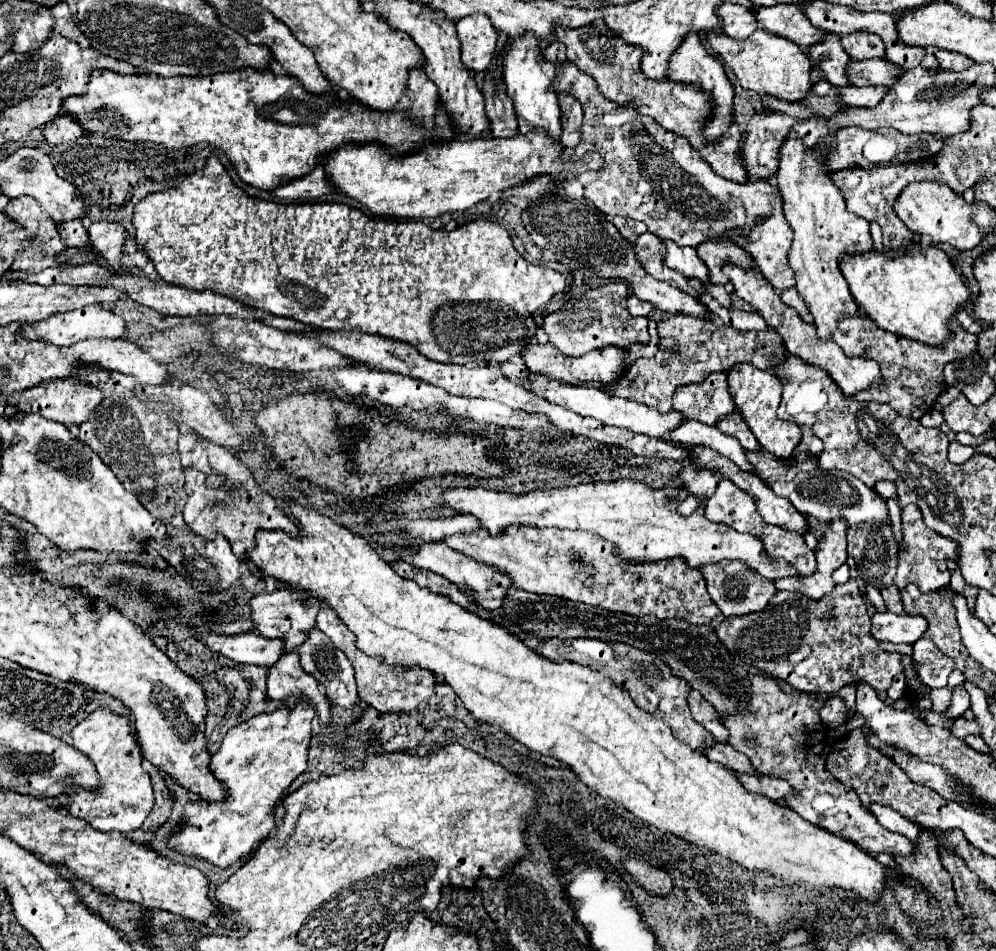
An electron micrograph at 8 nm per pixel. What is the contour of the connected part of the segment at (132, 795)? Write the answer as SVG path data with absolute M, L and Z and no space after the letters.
M96 709L84 721L80 721L70 735L72 745L94 761L100 775L100 789L88 793L84 789L68 785L70 803L64 805L66 811L74 817L86 819L94 829L104 833L128 833L138 829L154 807L154 793L150 775L142 769L142 751L136 741L136 735L132 735L128 717L116 715L110 709Z

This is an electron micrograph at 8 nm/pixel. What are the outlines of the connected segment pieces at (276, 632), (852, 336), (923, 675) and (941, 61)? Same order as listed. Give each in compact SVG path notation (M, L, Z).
M276 589L272 593L254 595L250 601L252 621L256 631L266 639L282 639L286 651L296 651L302 641L306 641L306 633L316 627L316 609L320 607L320 599L308 599L304 591L292 589Z
M866 313L840 317L838 327L832 331L833 341L846 355L874 359L880 365L880 373L882 373L882 381L876 387L868 387L866 391L860 391L858 395L850 395L848 399L888 403L900 415L910 419L920 419L926 411L934 407L936 397L946 389L944 375L942 375L944 365L974 353L978 345L978 335L964 331L960 323L950 319L948 329L952 329L952 337L946 339L942 345L932 347L914 339L906 339L888 331L882 331Z
M930 639L914 643L914 661L918 663L918 677L932 689L946 687L950 673L956 669L954 661L944 657Z
M932 49L934 57L938 59L938 65L942 69L948 69L948 71L964 71L968 67L974 65L972 59L968 59L966 55L960 55L960 53L954 53L954 51L946 51L946 49Z

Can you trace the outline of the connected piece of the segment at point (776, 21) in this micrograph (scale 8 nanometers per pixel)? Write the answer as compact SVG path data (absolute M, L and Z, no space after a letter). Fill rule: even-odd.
M772 5L754 11L756 19L770 33L776 33L800 47L812 47L826 39L828 31L822 31L810 23L810 19L796 5Z

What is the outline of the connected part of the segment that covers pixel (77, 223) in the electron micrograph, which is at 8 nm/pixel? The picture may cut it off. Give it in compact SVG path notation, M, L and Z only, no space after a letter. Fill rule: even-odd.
M72 219L72 221L62 221L56 225L58 233L64 241L66 247L74 247L74 245L88 245L88 233L84 227L82 219Z

